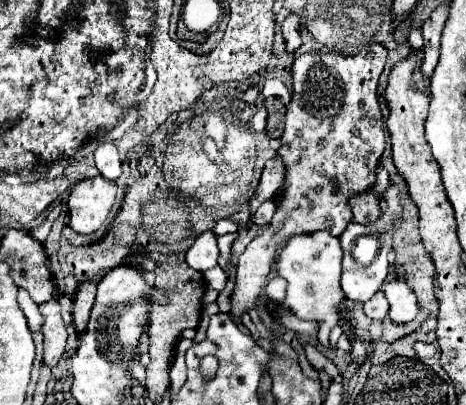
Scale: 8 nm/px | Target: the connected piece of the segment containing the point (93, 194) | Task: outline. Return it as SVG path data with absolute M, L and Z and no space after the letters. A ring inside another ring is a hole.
M104 176L86 178L74 184L68 196L70 228L78 234L92 234L102 228L116 196L116 184Z

